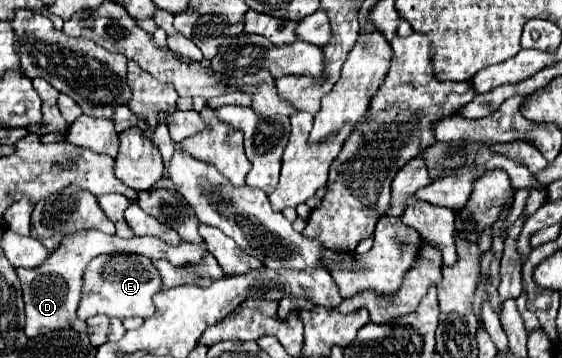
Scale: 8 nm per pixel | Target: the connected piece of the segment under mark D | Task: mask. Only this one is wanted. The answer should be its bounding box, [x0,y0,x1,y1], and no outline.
[16,229,206,337]

